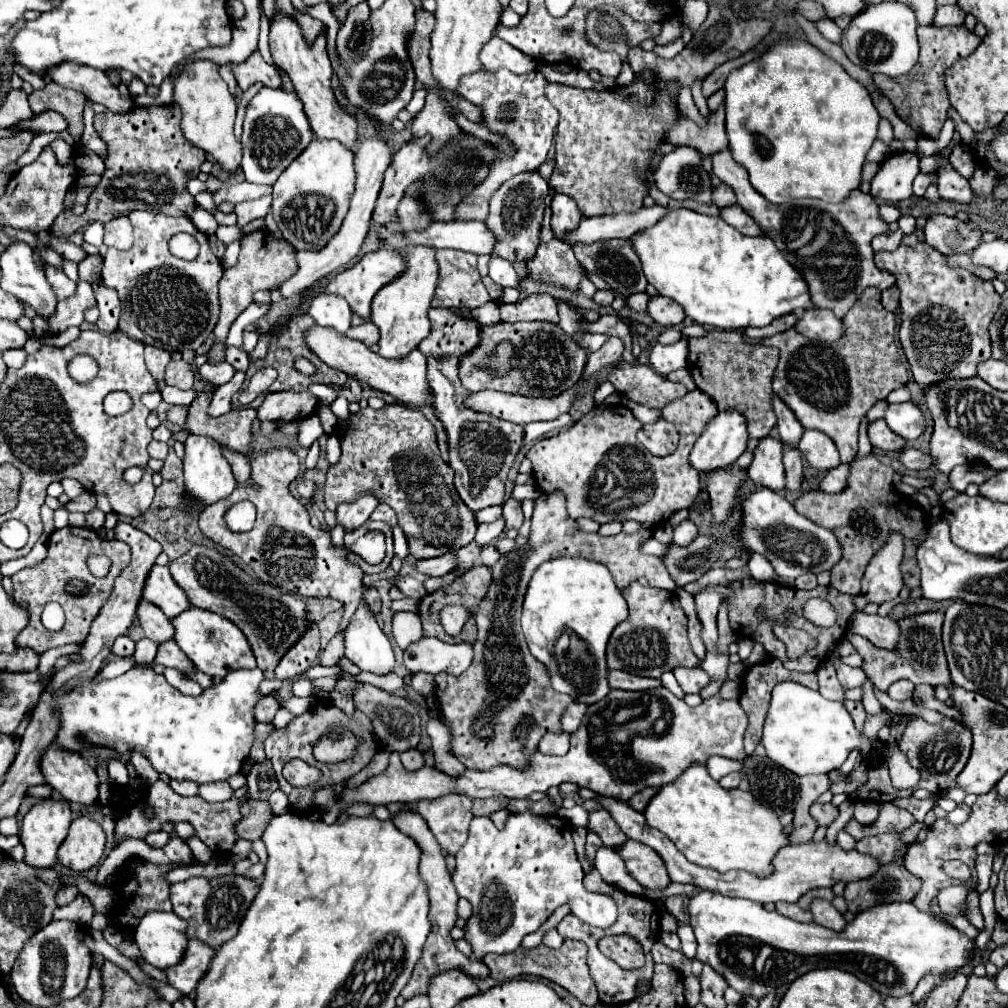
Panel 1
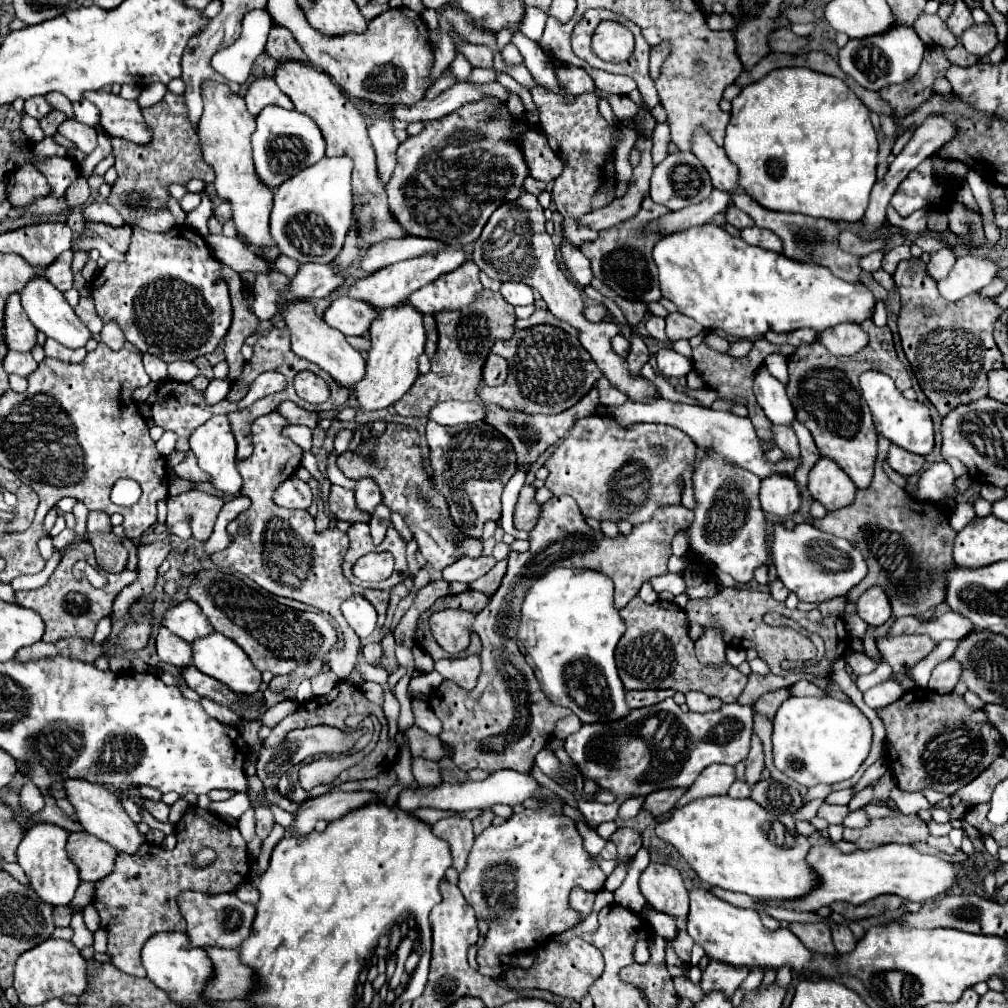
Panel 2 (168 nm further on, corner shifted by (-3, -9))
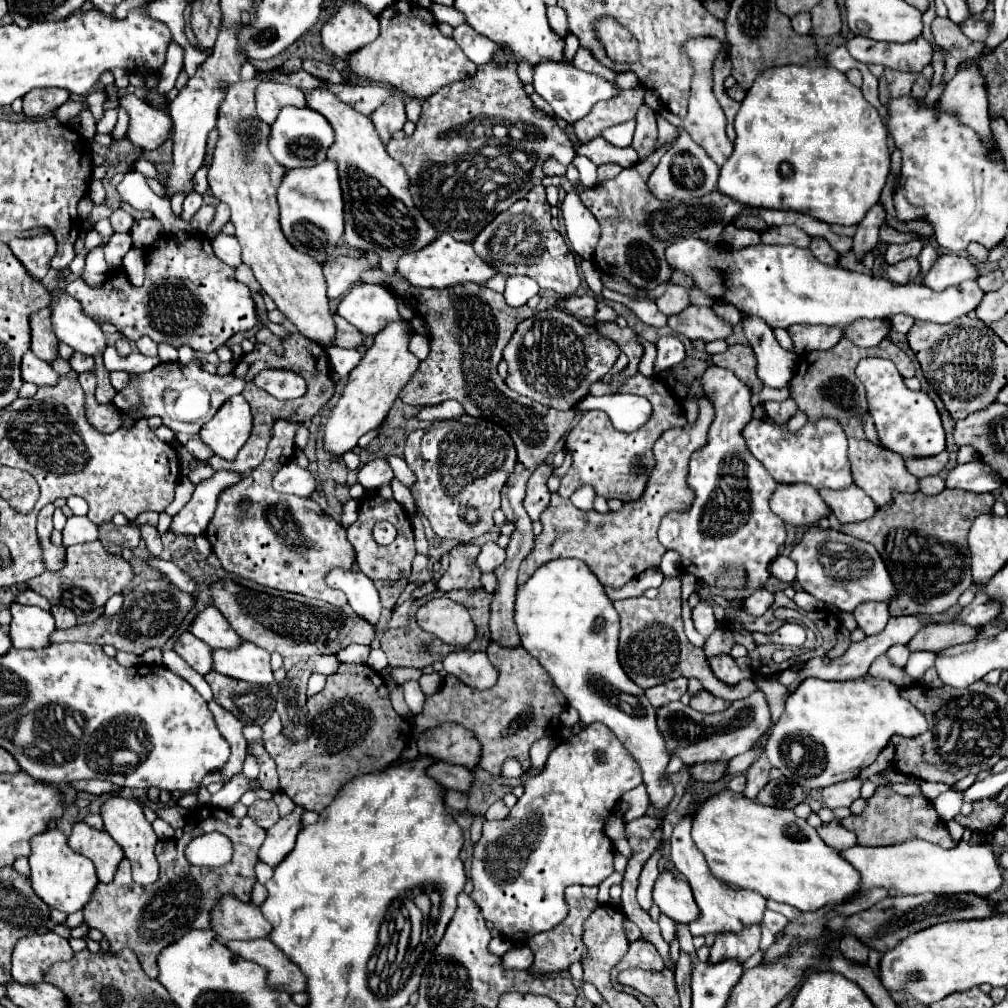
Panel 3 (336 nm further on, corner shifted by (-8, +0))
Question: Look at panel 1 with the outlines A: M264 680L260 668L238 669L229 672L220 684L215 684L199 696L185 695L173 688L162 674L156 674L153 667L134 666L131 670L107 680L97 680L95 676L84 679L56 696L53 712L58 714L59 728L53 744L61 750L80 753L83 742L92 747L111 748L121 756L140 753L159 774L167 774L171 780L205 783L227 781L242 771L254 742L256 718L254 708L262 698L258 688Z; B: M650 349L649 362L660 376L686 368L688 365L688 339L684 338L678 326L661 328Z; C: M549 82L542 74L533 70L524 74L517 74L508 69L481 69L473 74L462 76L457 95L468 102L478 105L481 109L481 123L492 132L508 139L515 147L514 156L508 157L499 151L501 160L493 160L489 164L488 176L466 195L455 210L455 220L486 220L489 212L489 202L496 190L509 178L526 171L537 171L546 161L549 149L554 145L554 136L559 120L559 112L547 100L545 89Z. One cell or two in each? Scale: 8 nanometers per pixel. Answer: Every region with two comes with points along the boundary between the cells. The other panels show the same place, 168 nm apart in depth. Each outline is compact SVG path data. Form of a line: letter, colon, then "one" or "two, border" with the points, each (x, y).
A: one
B: two, border (684, 338), (666, 344), (656, 340)
C: one

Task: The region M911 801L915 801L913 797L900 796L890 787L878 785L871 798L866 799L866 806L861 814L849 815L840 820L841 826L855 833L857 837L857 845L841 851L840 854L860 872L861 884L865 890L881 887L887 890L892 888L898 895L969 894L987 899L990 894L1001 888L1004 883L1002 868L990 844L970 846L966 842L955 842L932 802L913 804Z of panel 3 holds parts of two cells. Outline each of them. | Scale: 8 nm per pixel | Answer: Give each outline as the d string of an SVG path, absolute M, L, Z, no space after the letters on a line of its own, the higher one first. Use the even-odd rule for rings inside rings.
M878 785L871 798L866 799L866 806L859 815L849 815L840 820L841 826L855 833L857 845L863 847L883 847L901 845L913 839L926 840L932 844L951 849L957 842L951 838L947 826L935 811L932 802L913 804L913 797L900 796L885 785Z
M913 839L893 846L855 845L840 854L860 872L861 884L865 890L881 887L887 890L892 888L898 895L969 894L987 899L1004 883L997 854L990 844L970 846L966 842L959 842L954 848L945 849L926 840Z

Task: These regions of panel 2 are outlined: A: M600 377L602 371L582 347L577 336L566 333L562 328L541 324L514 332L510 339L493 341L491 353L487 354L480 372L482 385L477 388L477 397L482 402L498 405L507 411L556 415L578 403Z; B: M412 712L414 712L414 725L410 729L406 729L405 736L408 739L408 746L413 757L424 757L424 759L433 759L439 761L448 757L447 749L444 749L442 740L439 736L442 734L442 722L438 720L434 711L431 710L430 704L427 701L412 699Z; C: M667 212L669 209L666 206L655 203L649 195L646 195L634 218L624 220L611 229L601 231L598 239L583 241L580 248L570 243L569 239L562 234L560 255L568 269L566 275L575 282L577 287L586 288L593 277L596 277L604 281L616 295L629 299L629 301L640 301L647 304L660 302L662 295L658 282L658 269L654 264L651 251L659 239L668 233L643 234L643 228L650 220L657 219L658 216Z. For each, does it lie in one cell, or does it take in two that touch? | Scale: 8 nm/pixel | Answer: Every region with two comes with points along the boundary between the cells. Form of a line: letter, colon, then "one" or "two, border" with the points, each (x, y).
A: two, border (491, 352), (494, 351), (499, 354), (508, 363), (508, 373), (501, 384), (482, 385)
B: two, border (414, 724), (426, 732), (438, 738)
C: two, border (579, 248), (588, 259), (593, 276)

